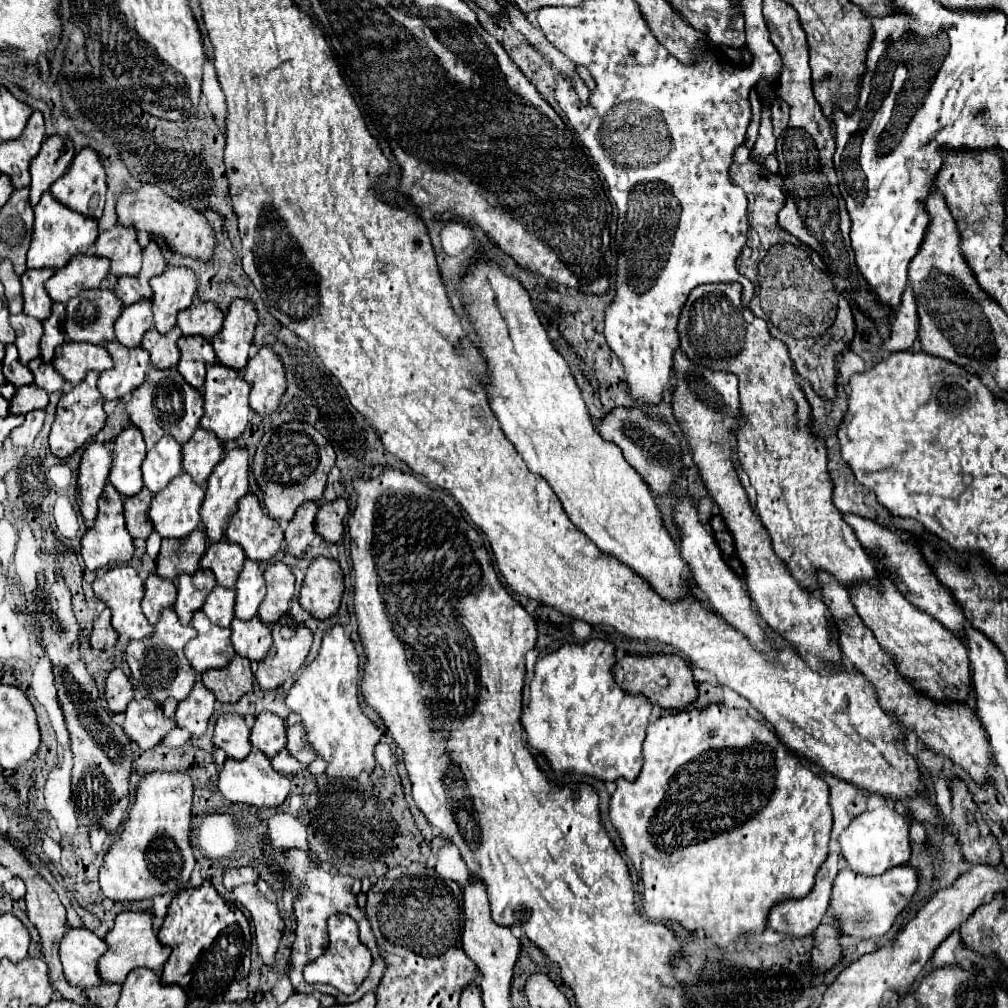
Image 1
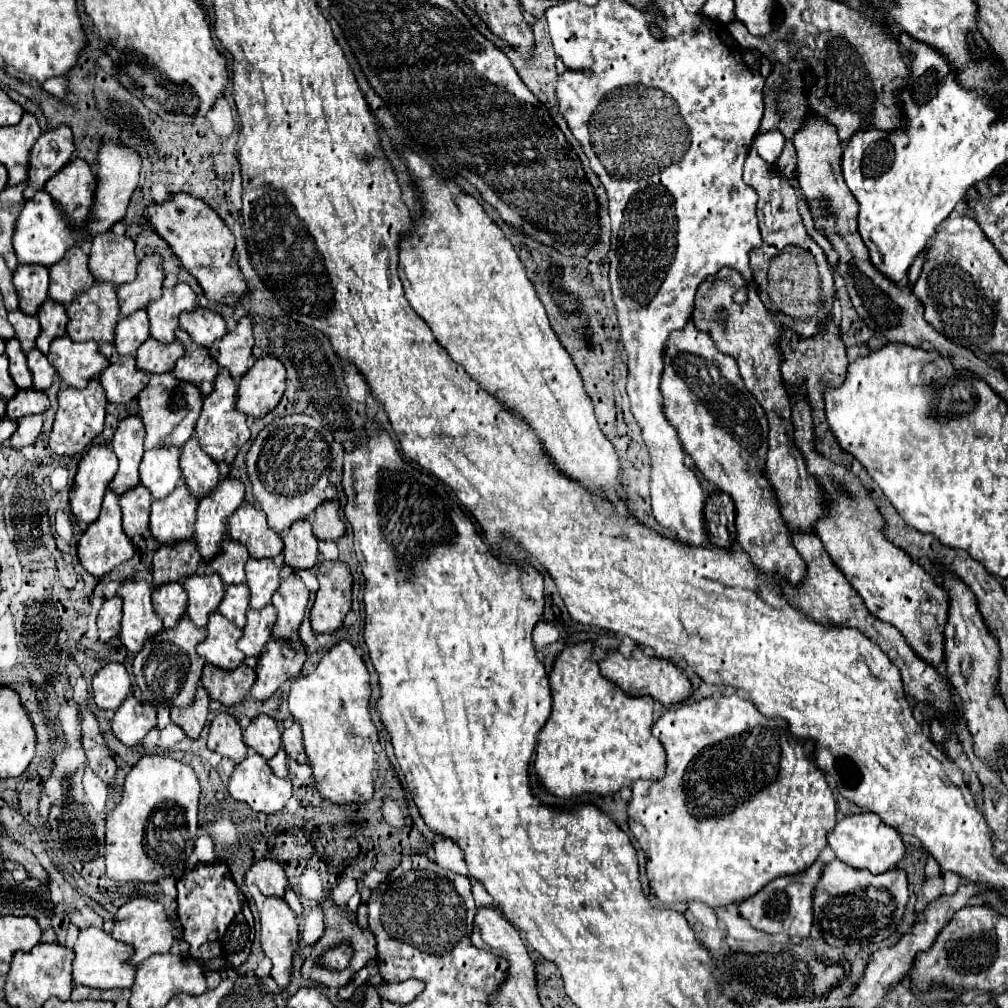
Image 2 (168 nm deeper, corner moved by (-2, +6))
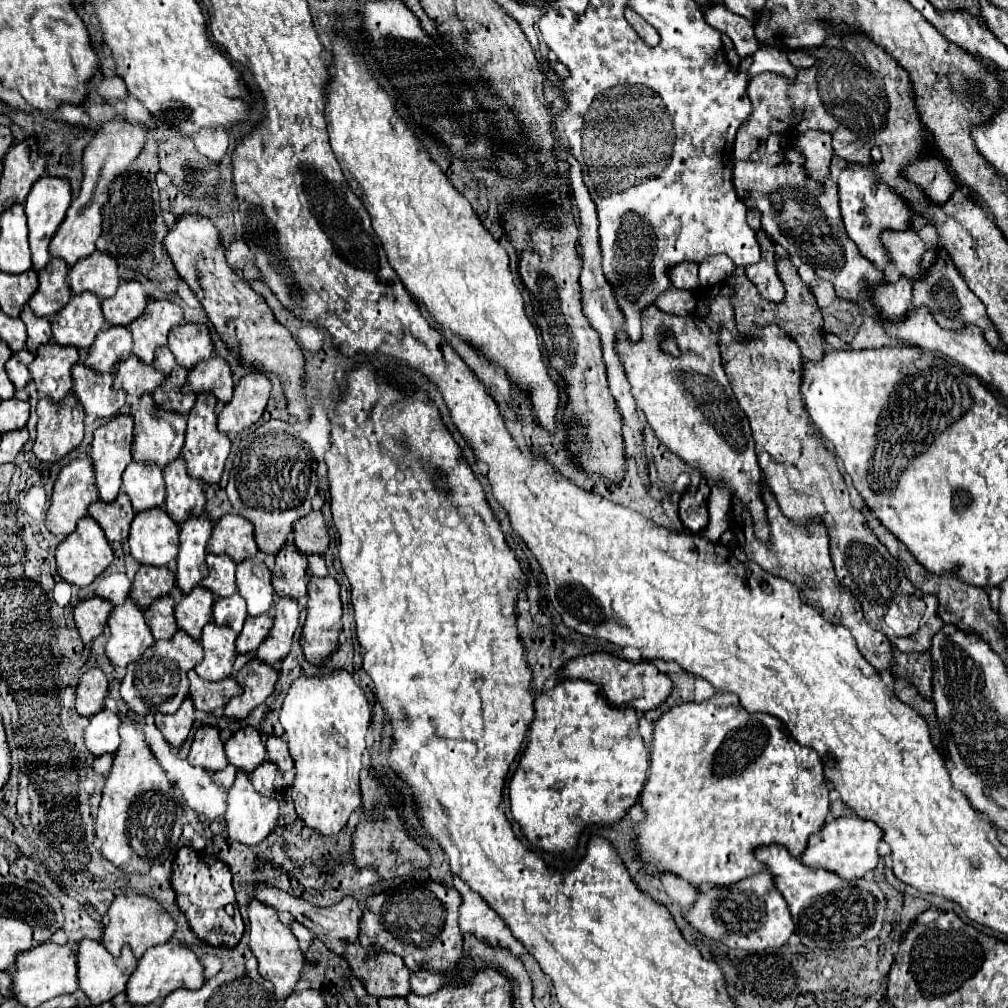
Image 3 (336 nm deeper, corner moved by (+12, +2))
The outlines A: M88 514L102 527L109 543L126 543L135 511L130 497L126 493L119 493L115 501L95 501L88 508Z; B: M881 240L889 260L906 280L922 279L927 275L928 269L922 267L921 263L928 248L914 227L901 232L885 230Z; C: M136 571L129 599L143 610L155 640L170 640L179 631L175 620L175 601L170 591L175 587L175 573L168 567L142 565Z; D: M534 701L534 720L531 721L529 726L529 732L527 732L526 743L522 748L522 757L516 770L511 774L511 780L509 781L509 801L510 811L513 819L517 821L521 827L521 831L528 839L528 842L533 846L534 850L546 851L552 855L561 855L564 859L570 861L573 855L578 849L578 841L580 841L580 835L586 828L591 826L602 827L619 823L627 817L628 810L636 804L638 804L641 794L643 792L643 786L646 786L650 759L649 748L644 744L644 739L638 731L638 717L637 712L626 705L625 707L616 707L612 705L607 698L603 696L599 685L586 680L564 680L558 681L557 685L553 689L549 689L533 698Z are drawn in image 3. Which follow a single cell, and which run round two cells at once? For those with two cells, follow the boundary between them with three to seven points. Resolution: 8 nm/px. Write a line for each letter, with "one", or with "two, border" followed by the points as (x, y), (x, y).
A: one
B: one
C: two, border (169, 594), (157, 597), (143, 610)
D: one

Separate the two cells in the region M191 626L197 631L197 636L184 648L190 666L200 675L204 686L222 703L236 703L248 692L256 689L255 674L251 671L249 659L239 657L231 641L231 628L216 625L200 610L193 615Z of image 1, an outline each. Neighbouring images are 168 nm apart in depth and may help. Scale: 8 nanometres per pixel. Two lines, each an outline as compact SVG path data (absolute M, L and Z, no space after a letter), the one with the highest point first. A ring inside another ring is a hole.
M200 610L193 615L191 626L197 631L197 636L187 643L184 648L186 658L190 666L195 669L199 675L210 669L223 669L230 664L230 661L237 655L231 641L231 628L223 628L216 625L207 615Z
M237 654L223 669L210 669L200 675L204 686L222 703L236 703L248 692L256 689L251 661Z

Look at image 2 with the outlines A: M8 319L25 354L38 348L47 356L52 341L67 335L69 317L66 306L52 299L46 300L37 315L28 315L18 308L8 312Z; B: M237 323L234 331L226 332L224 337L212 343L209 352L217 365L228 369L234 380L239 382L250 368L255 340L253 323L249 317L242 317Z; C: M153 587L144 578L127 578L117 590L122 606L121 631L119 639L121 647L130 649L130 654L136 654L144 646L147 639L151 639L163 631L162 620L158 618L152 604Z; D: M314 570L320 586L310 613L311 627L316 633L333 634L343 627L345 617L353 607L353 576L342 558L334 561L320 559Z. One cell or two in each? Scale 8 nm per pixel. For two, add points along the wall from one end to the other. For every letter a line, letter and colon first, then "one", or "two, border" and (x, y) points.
A: two, border (37, 315), (40, 325), (40, 332), (35, 340), (37, 347)
B: one
C: one
D: one

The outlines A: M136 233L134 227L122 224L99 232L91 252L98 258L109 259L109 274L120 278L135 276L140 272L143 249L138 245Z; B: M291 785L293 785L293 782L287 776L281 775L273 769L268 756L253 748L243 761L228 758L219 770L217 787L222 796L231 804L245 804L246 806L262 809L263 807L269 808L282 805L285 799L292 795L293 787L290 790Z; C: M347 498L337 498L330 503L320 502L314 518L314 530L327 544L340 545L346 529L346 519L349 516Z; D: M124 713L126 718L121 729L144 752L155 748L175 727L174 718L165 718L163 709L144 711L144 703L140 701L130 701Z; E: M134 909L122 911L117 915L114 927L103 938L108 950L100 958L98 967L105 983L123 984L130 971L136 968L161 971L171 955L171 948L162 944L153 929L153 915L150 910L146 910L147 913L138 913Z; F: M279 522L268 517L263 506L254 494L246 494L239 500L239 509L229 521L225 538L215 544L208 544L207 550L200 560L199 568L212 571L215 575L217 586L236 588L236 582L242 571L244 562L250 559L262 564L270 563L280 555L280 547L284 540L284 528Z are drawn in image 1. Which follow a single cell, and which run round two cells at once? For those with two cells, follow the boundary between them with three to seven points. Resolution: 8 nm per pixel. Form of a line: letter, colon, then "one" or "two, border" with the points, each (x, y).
A: one
B: one
C: one
D: one
E: one
F: two, border (225, 538), (239, 545), (247, 558)

